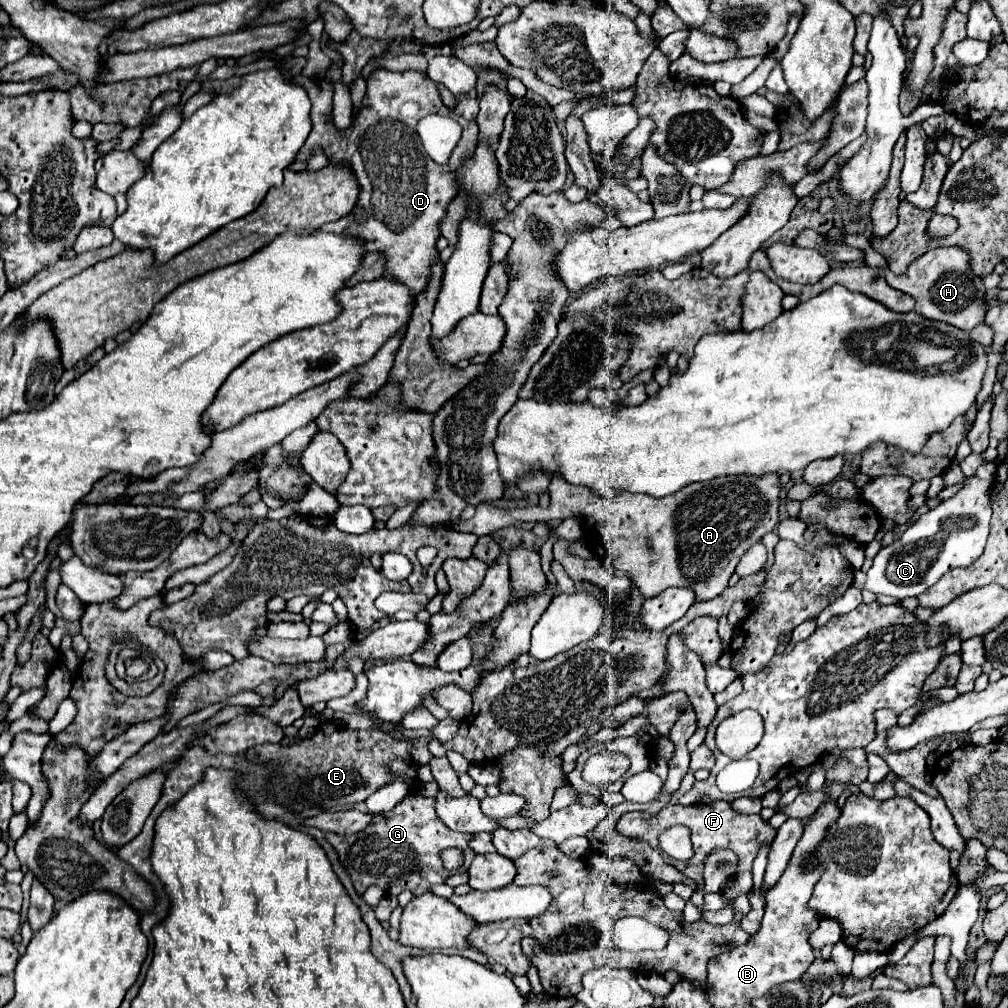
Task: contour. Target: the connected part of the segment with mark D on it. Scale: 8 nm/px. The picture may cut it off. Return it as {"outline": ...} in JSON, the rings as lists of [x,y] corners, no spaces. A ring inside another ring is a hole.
{"outline":[[[375,70],[367,82],[367,94],[363,100],[363,108],[355,116],[351,128],[347,128],[345,132],[337,132],[333,124],[327,124],[327,116],[333,110],[333,102],[331,102],[333,86],[329,82],[325,82],[323,78],[317,80],[317,78],[305,78],[305,76],[295,76],[295,82],[301,84],[309,92],[309,98],[313,102],[313,108],[311,108],[313,130],[309,134],[309,140],[299,150],[297,162],[307,162],[311,158],[311,154],[315,152],[315,148],[321,148],[331,164],[349,166],[349,170],[357,176],[357,182],[361,188],[355,208],[347,216],[343,216],[341,220],[323,224],[319,230],[333,232],[333,234],[347,234],[347,236],[365,240],[365,244],[363,244],[365,252],[381,252],[387,256],[383,278],[397,280],[397,282],[405,284],[409,288],[411,296],[417,298],[421,292],[425,292],[425,288],[431,280],[431,266],[439,258],[439,250],[435,246],[435,242],[439,238],[437,224],[447,214],[447,204],[453,200],[453,196],[459,190],[459,180],[457,180],[459,166],[465,162],[465,158],[471,156],[471,152],[475,152],[477,124],[463,120],[463,116],[459,116],[455,112],[449,112],[441,104],[441,94],[439,94],[437,84],[433,80],[429,80],[429,76],[425,72],[419,72],[419,70],[405,70],[405,72]],[[443,110],[445,110],[445,116],[449,114],[449,118],[453,118],[461,124],[463,134],[461,134],[461,140],[455,146],[449,162],[439,166],[429,156],[425,156],[421,140],[417,136],[417,122],[427,114],[443,114]]]}

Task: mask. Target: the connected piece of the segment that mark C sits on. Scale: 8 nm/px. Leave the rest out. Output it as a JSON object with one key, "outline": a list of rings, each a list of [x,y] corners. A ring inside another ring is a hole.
{"outline":[[[969,478],[967,484],[959,490],[955,498],[945,500],[937,508],[923,514],[915,524],[911,524],[899,540],[895,540],[891,546],[881,548],[877,556],[873,558],[873,566],[867,572],[857,570],[853,586],[859,590],[871,590],[875,594],[889,594],[897,600],[919,596],[925,592],[943,572],[957,568],[957,566],[969,566],[979,558],[979,554],[985,548],[985,540],[989,536],[989,520],[991,520],[991,500],[989,500],[989,488],[979,478]],[[945,530],[947,540],[939,548],[923,548],[925,542],[931,542],[937,532]]]}

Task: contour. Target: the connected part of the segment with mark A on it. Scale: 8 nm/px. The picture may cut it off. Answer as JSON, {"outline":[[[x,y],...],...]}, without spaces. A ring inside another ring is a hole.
{"outline":[[[553,476],[559,484],[549,486],[549,508],[529,506],[523,510],[503,510],[495,504],[481,504],[469,522],[451,522],[451,529],[473,532],[477,536],[493,536],[497,530],[511,528],[517,522],[555,522],[569,516],[583,520],[599,532],[601,544],[607,548],[609,564],[629,574],[645,598],[653,598],[671,586],[685,586],[699,592],[699,600],[719,596],[727,584],[739,558],[757,544],[767,532],[779,524],[779,476],[723,476],[707,484],[691,484],[675,496],[653,498],[647,494],[623,492],[613,500],[599,500],[587,488],[571,488],[561,476]]]}

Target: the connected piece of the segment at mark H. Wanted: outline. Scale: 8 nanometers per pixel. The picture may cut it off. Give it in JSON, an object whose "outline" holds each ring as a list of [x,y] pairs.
{"outline":[[[863,234],[847,235],[843,243],[865,250],[865,264],[869,264],[873,268],[881,268],[885,272],[887,284],[891,288],[901,290],[903,294],[915,298],[915,302],[917,302],[915,312],[921,314],[923,318],[941,320],[941,322],[947,322],[965,332],[969,332],[977,324],[983,324],[983,316],[987,312],[985,302],[983,302],[985,286],[979,276],[975,276],[971,270],[967,270],[967,252],[961,252],[961,248],[935,248],[933,252],[927,252],[919,260],[915,260],[915,264],[911,264],[907,274],[895,276],[889,270],[889,266],[885,264],[883,256],[873,250],[869,240]]]}

